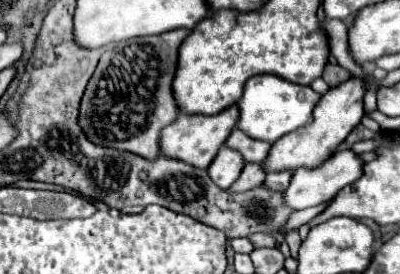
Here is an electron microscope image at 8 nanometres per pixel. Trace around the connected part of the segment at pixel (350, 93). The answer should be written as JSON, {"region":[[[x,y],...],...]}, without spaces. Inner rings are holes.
{"region":[[[351,77],[345,83],[331,87],[321,99],[319,105],[313,109],[313,121],[303,125],[303,129],[297,129],[295,133],[289,133],[281,137],[277,143],[273,143],[273,149],[269,151],[267,159],[263,161],[263,167],[267,173],[271,171],[283,171],[283,169],[299,169],[299,167],[317,167],[321,165],[331,153],[337,149],[337,145],[351,133],[351,129],[361,121],[365,115],[363,111],[363,97],[367,91],[367,83],[361,77]]]}

